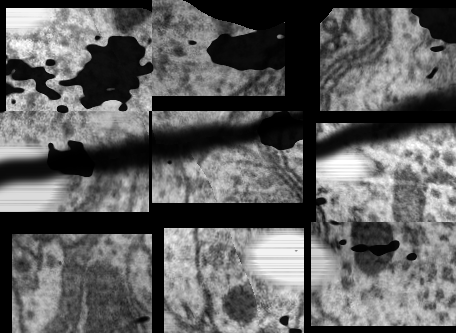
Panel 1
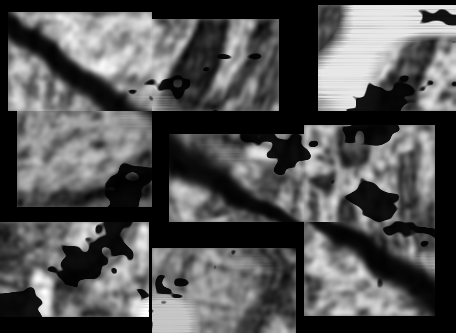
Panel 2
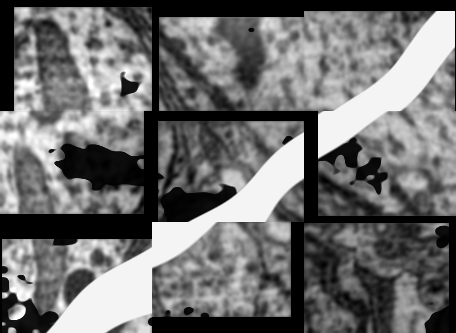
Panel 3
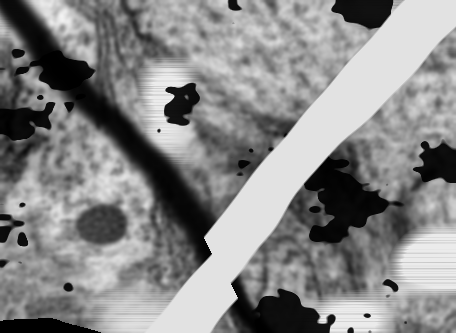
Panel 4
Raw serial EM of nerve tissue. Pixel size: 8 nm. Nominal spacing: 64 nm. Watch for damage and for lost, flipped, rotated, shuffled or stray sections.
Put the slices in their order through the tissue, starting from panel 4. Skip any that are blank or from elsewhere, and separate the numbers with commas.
4, 1, 3, 2

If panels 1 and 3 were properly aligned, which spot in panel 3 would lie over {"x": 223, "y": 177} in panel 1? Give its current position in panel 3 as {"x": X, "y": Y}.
{"x": 230, "y": 247}

